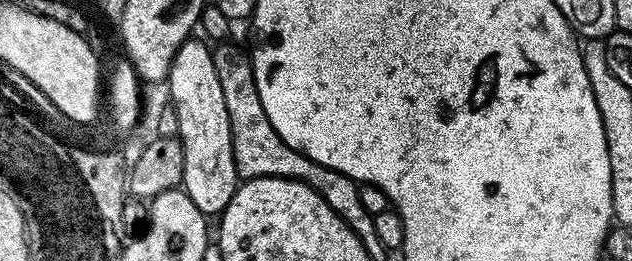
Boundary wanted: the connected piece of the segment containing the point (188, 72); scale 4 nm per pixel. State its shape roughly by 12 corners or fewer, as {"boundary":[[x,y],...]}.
{"boundary":[[189,38],[166,81],[205,217],[234,198],[230,114],[212,48]]}

